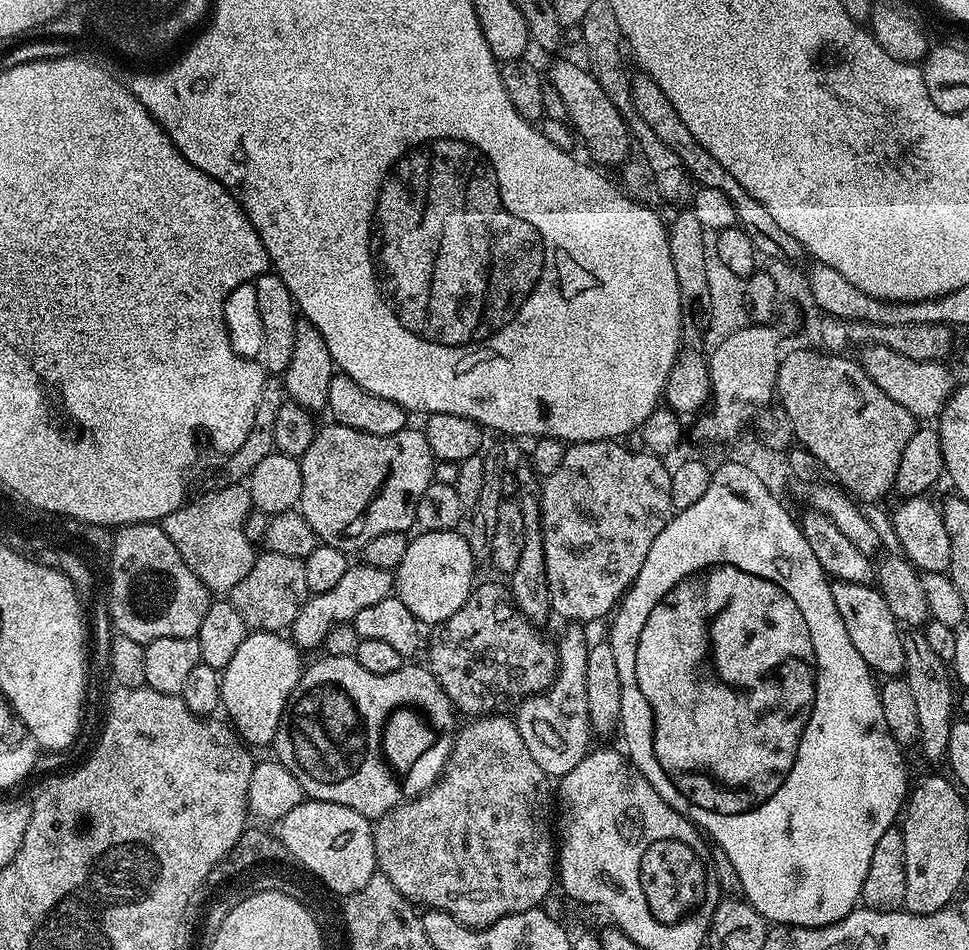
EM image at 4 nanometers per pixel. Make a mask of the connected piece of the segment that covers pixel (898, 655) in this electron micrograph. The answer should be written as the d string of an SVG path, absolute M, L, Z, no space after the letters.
M838 580L832 584L832 593L834 606L838 606L838 614L842 614L846 634L850 634L854 650L862 654L862 662L866 662L873 673L880 675L881 672L881 677L899 677L904 671L902 628L894 614L890 614L890 606L886 606L886 598L882 598L879 587Z

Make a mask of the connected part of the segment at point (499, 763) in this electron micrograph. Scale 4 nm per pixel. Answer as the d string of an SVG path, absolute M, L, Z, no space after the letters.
M493 714L467 723L457 731L444 771L432 787L379 817L372 837L379 875L390 878L413 905L425 904L425 909L450 914L469 930L483 930L503 916L539 908L549 899L558 872L554 788L542 766L530 758L511 715Z

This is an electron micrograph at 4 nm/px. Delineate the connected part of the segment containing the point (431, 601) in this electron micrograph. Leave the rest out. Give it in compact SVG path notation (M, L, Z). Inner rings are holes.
M459 531L451 532L420 532L409 539L406 546L406 555L402 562L394 569L394 592L400 597L401 602L414 614L414 618L424 626L441 624L454 610L462 610L462 606L468 601L468 595L472 593L474 579L472 580L472 567L474 561L472 551L467 539Z

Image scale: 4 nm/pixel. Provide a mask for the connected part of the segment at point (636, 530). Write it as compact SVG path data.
M581 440L573 443L571 446L565 447L564 457L562 458L562 466L558 466L558 470L554 470L554 474L546 477L545 488L542 488L542 527L544 529L544 549L546 550L546 582L550 586L550 602L552 603L552 612L555 615L560 615L562 619L568 620L564 622L584 622L580 620L600 620L604 615L607 617L619 605L620 601L624 598L624 593L631 588L634 581L638 578L638 570L642 570L642 562L646 562L646 554L650 554L650 546L654 546L654 538L658 538L658 534L662 534L662 530L667 526L668 521L674 515L674 509L670 502L670 478L672 473L669 465L666 464L661 457L653 455L651 452L631 452L626 450L623 443L613 442L611 440Z

